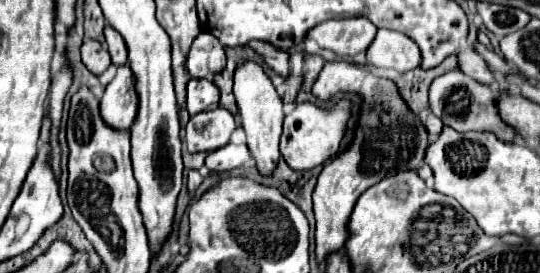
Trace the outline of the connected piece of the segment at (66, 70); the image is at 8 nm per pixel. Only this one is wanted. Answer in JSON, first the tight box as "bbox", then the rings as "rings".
{"bbox":[47,45,73,181],"rings":[[[65,45],[61,51],[61,67],[53,71],[49,99],[47,99],[47,117],[51,117],[51,171],[55,173],[55,181],[61,177],[61,145],[59,145],[59,127],[61,127],[61,115],[65,97],[73,85],[73,65],[67,59]]]}

